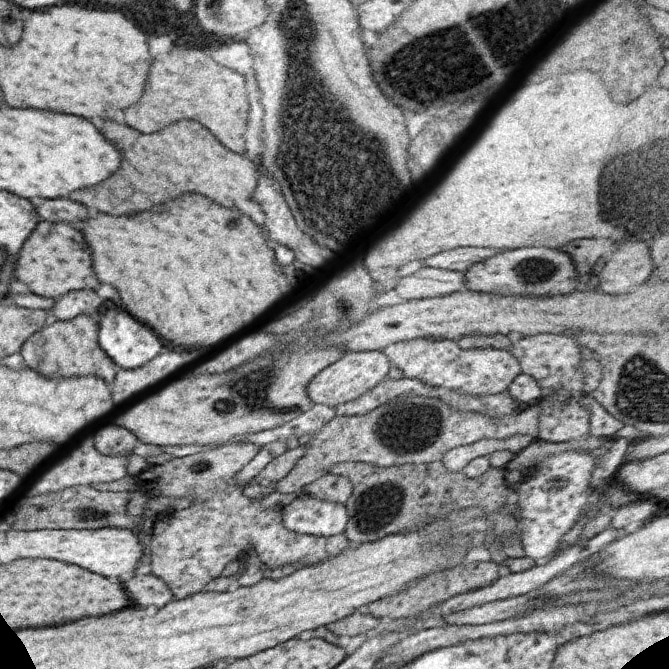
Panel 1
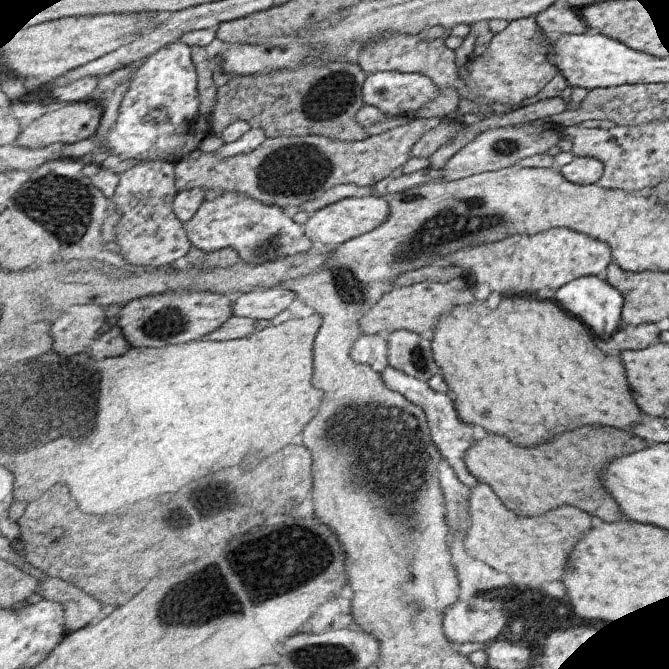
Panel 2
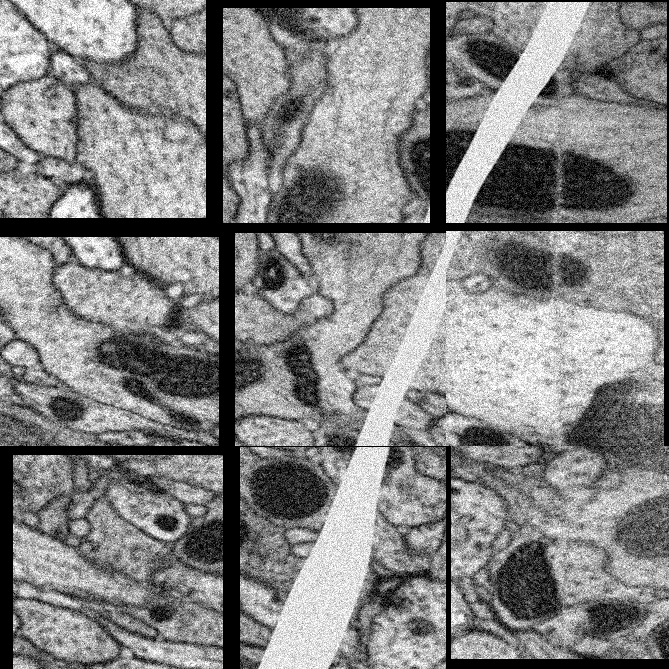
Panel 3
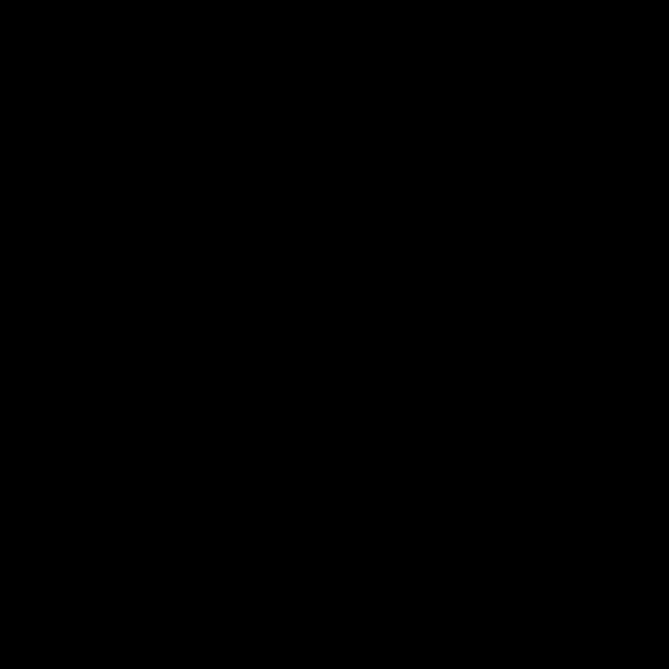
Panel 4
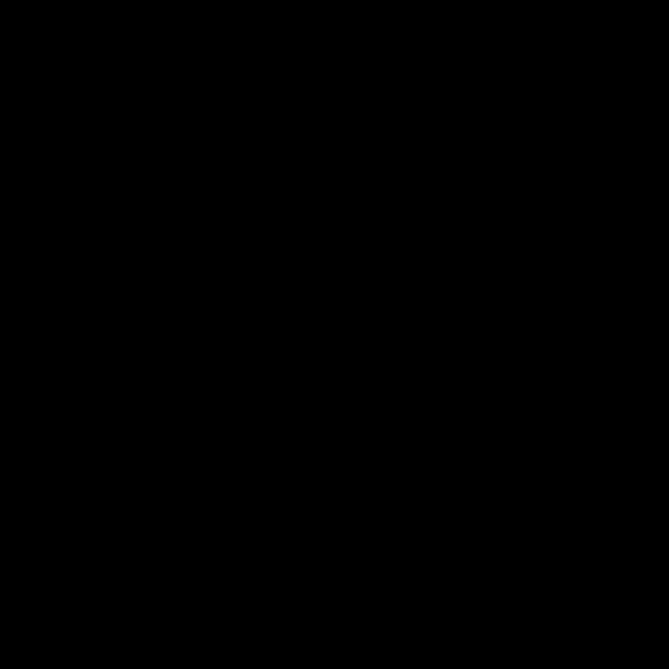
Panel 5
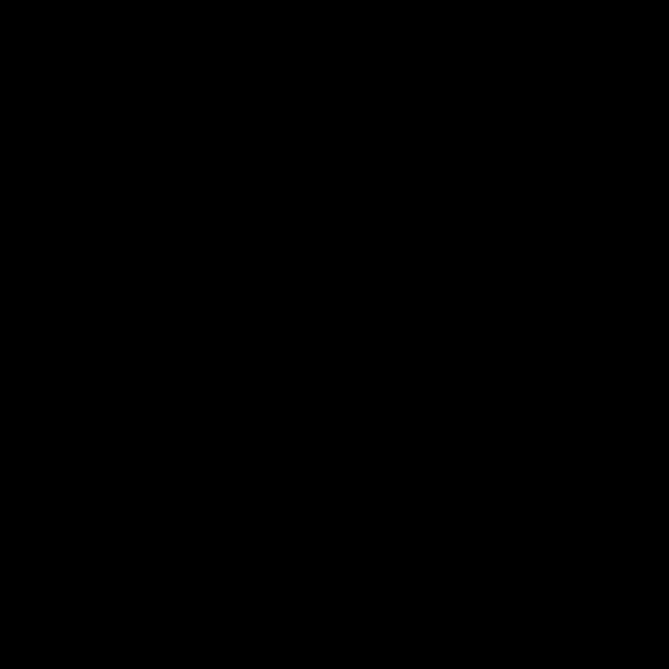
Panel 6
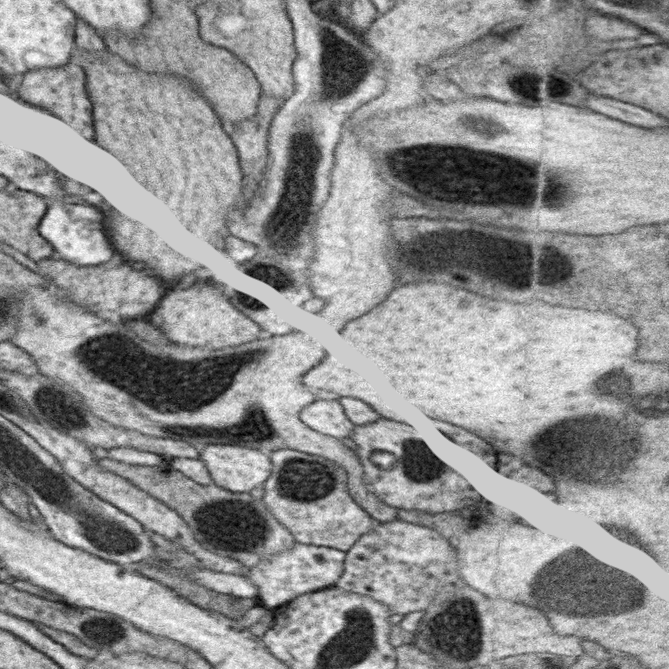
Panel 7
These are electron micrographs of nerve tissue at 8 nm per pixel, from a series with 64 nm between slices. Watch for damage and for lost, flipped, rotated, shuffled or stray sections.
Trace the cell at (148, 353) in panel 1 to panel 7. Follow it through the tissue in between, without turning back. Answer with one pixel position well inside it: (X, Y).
(78, 232)

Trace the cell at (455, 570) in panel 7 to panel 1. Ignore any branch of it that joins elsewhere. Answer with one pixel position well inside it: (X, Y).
(552, 361)

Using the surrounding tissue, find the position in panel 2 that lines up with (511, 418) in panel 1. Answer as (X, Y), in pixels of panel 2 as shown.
(195, 181)

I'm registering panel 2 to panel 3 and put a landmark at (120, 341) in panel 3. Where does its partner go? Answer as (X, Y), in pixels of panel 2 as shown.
(505, 235)

